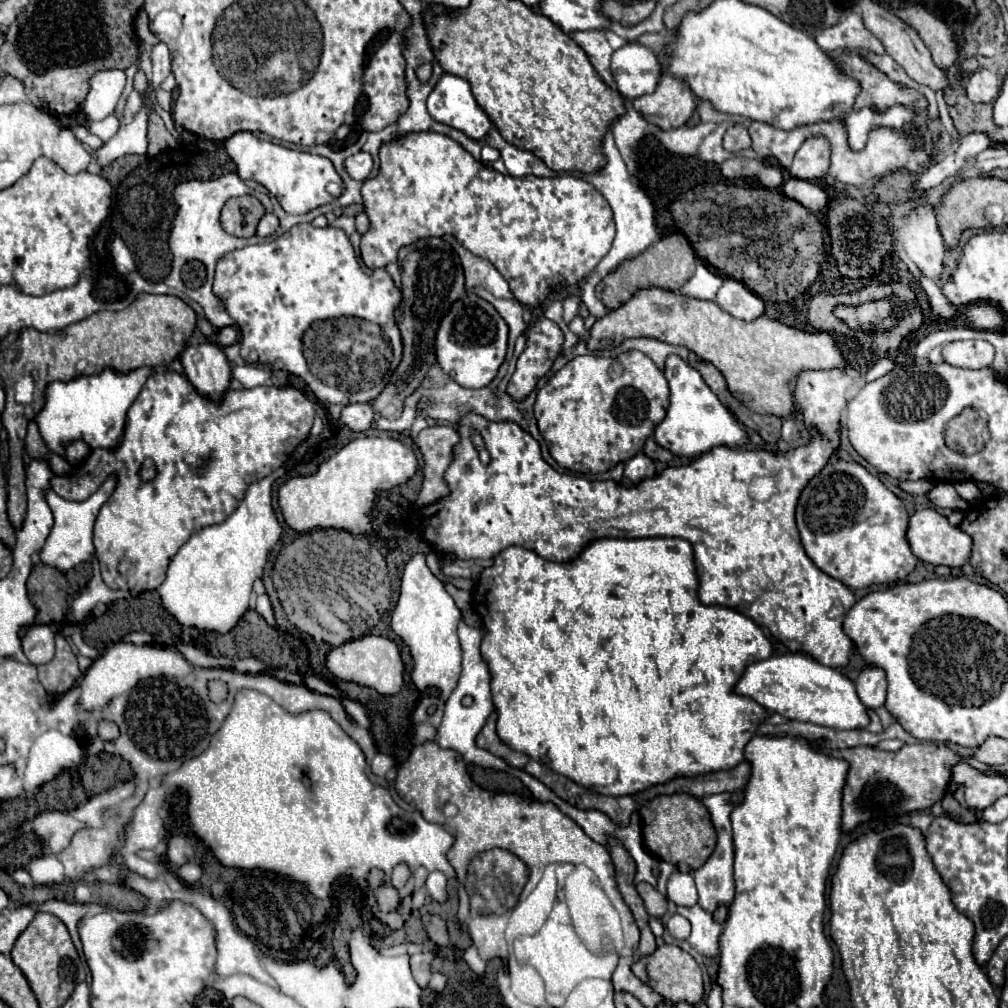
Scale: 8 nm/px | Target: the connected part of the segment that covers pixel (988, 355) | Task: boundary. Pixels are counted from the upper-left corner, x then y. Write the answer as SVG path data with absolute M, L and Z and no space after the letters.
M960 340L960 342L946 344L942 354L944 354L944 360L952 366L980 370L980 368L992 366L994 346L984 340Z

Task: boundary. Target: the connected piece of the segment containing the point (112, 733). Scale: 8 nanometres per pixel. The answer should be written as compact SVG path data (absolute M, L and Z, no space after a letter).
M102 720L102 722L98 724L98 736L100 736L102 740L110 740L110 742L112 742L112 740L116 740L116 738L120 736L120 732L118 732L116 724Z

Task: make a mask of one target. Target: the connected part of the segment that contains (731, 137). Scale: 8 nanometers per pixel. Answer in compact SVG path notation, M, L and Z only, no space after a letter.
M736 124L736 126L730 126L726 130L726 136L724 136L724 148L730 150L730 152L738 152L742 148L750 148L752 142L750 142L750 136L746 132L744 126Z

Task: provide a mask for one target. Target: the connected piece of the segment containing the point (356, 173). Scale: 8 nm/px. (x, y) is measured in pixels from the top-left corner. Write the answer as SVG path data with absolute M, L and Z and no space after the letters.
M358 152L358 154L350 156L344 166L346 166L348 174L354 180L366 180L370 170L372 170L372 166L374 166L374 160L372 160L372 156L368 152Z

